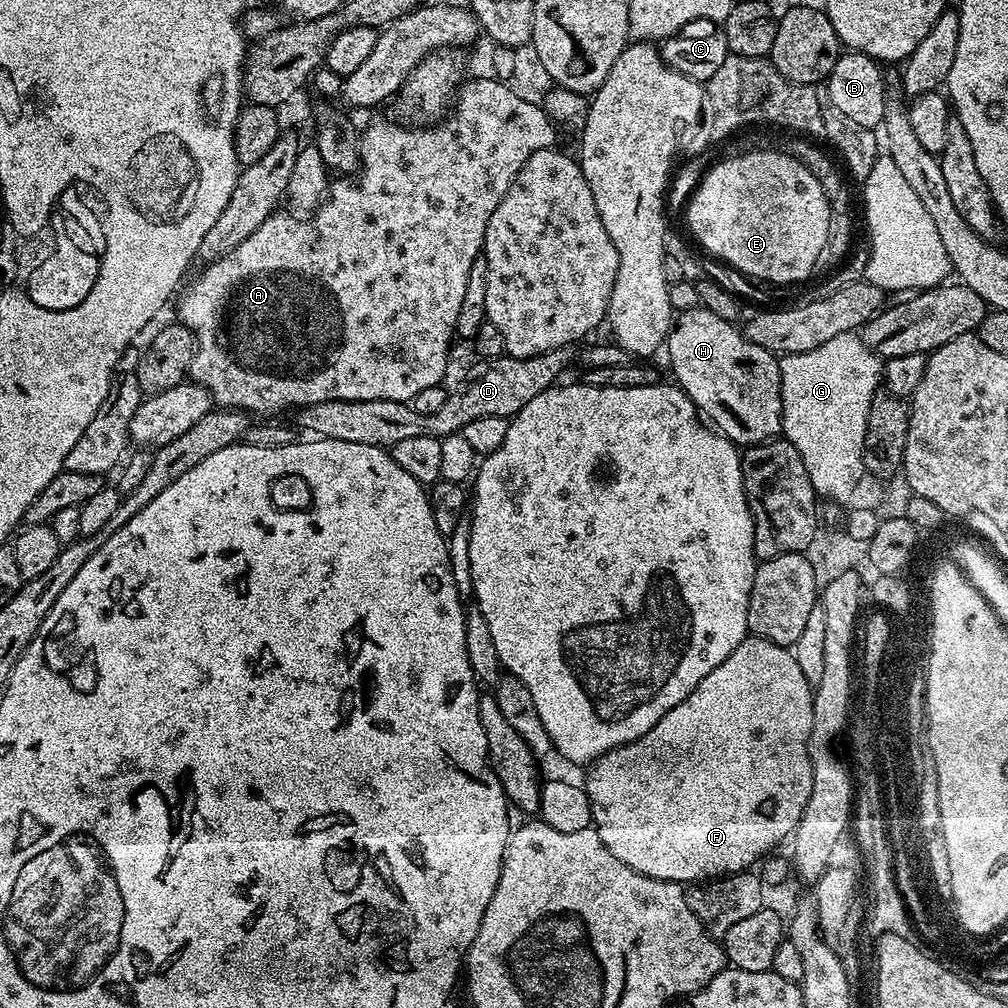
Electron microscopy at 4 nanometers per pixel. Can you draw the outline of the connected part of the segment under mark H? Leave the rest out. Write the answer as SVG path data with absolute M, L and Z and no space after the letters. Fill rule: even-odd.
M703 306L679 313L678 319L672 325L672 331L668 334L667 352L668 360L672 363L672 372L676 375L675 383L696 403L697 409L733 444L737 446L762 444L766 440L773 439L781 431L780 361L770 350L747 340L743 331L733 321L724 320Z

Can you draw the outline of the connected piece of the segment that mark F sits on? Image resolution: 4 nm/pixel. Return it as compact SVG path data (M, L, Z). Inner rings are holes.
M749 635L722 662L722 666L714 666L698 686L674 710L665 714L646 735L634 742L624 744L620 748L602 754L592 761L588 772L586 791L592 807L592 823L597 834L602 838L606 850L614 854L614 858L622 858L626 866L659 880L677 882L703 882L719 878L734 872L751 869L757 862L763 861L780 843L793 835L802 818L802 810L806 810L806 802L810 802L810 786L812 785L812 767L808 757L810 742L810 726L812 725L812 693L813 685L808 683L806 674L798 662L794 662L791 651L785 645L763 640L761 636Z

